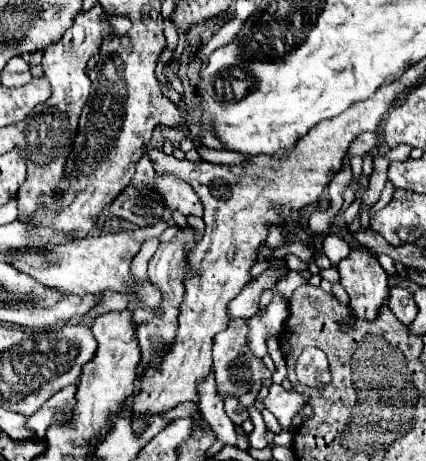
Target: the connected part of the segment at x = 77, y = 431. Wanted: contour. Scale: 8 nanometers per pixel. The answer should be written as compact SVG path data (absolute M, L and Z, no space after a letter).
M110 312L98 316L94 322L94 336L98 340L98 352L82 368L82 376L76 390L76 404L72 408L72 418L66 422L56 422L46 432L46 442L100 442L112 430L114 418L124 410L128 396L134 394L136 366L140 362L140 348L134 334L132 314Z

